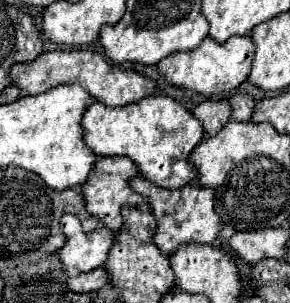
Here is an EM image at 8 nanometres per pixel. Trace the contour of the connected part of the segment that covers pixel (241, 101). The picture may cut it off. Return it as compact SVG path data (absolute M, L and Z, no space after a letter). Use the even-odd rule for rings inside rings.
M232 95L230 103L232 103L232 119L250 121L252 109L256 105L256 101L250 95Z

